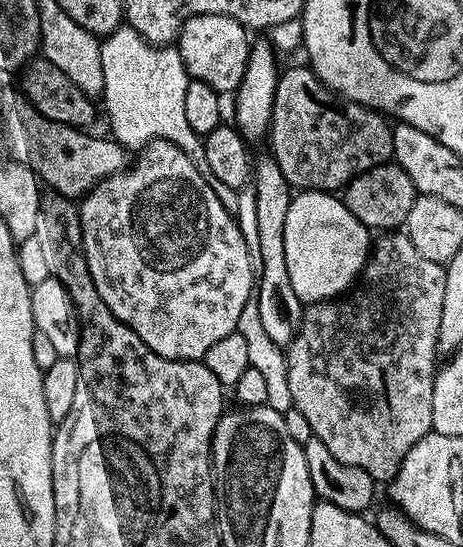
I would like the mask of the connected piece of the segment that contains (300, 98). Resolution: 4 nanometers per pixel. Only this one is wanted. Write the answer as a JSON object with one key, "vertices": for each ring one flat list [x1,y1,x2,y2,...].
{"vertices":[[309,65,279,73,268,142,274,145,273,157,281,160,282,174,291,187,341,191,354,178,391,161,392,134,391,123,379,111,335,94]]}

